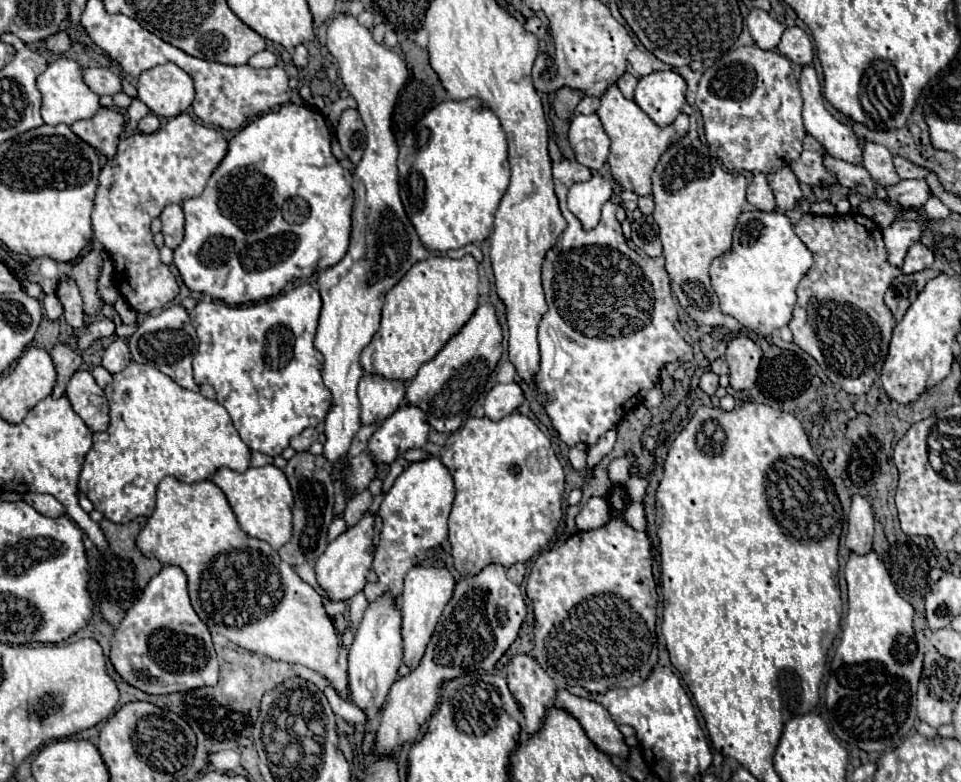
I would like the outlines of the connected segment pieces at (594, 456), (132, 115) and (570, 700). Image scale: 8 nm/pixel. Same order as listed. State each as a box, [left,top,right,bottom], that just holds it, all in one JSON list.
[[587,429,617,469],[127,99,149,131],[555,691,629,759]]

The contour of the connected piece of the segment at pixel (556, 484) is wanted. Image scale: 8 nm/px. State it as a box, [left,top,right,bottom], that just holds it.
[439,413,565,575]

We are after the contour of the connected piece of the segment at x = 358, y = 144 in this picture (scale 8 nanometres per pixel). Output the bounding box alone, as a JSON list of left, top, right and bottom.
[335,109,365,165]

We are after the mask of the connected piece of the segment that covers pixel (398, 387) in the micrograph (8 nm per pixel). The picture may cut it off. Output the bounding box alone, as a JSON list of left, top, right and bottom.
[359,375,405,425]

